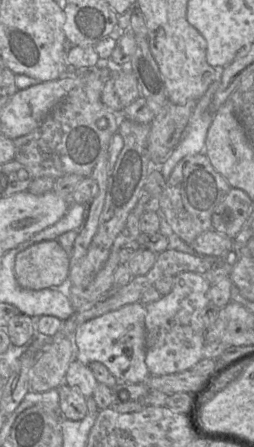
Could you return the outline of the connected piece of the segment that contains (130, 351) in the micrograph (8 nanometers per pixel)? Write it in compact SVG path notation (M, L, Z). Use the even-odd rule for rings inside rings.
M140 302L127 304L80 325L73 339L76 344L75 359L83 364L100 362L115 376L117 382L144 383L150 376L146 357L146 309Z

